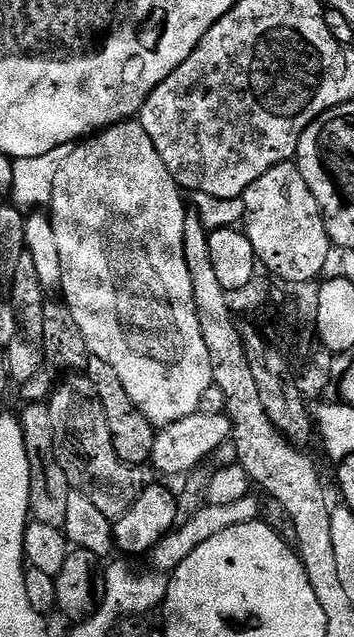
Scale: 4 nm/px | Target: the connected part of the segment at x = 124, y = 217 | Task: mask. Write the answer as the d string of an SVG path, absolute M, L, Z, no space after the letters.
M128 120L100 130L72 149L69 160L61 164L53 179L53 200L49 207L49 217L53 232L57 232L57 249L61 256L62 301L66 302L69 312L73 312L73 320L77 320L77 328L81 328L81 336L85 336L91 357L105 360L105 364L113 364L121 384L125 384L125 392L129 392L129 400L133 400L133 404L137 404L139 411L157 428L176 424L190 414L199 413L201 396L205 396L205 392L213 385L209 348L205 348L205 340L201 337L201 320L197 318L197 304L193 302L193 279L185 265L185 220L189 210L182 196L181 188L173 176L169 176L169 168L165 168L165 160L157 156L157 148L153 148L149 132L145 132L138 120Z

